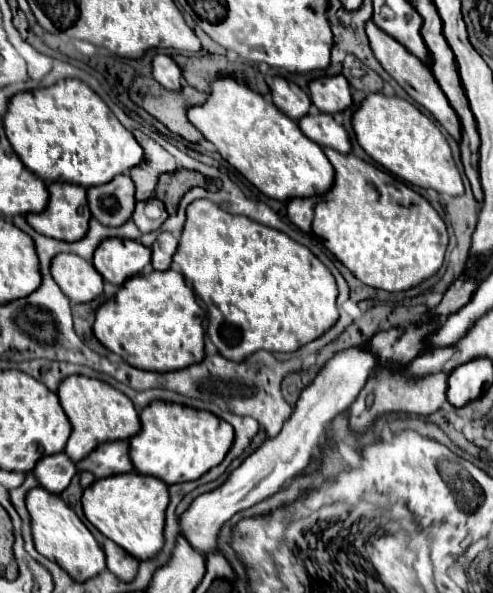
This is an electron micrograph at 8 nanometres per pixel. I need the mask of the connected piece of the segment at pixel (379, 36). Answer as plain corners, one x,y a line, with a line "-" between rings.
369,20
365,24
365,32
367,38
371,42
371,50
375,54
375,58
379,60
379,64
385,68
385,72
423,108
427,108
437,122
459,142
461,140
461,130
459,130
459,120
455,118
455,110
451,110
451,106
447,106
447,98
443,98
443,92
439,90
439,86
435,86
435,78
431,78
431,70
427,70
427,66
413,56
407,48
403,48
395,38
391,38
387,32
383,32
379,26
375,26
373,20

